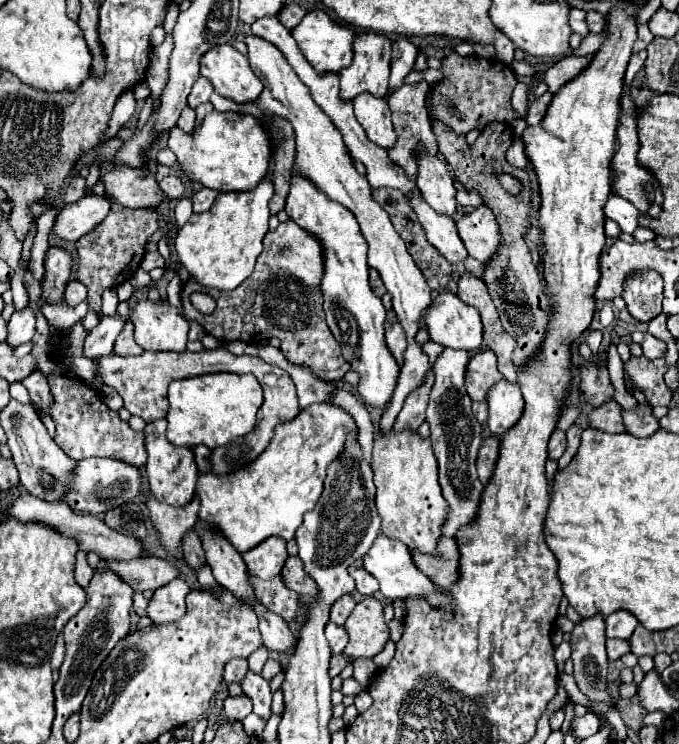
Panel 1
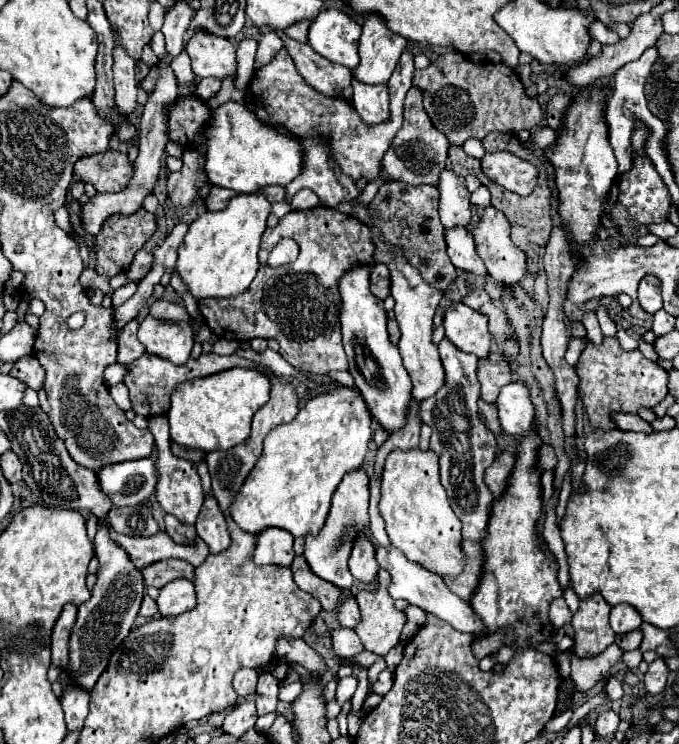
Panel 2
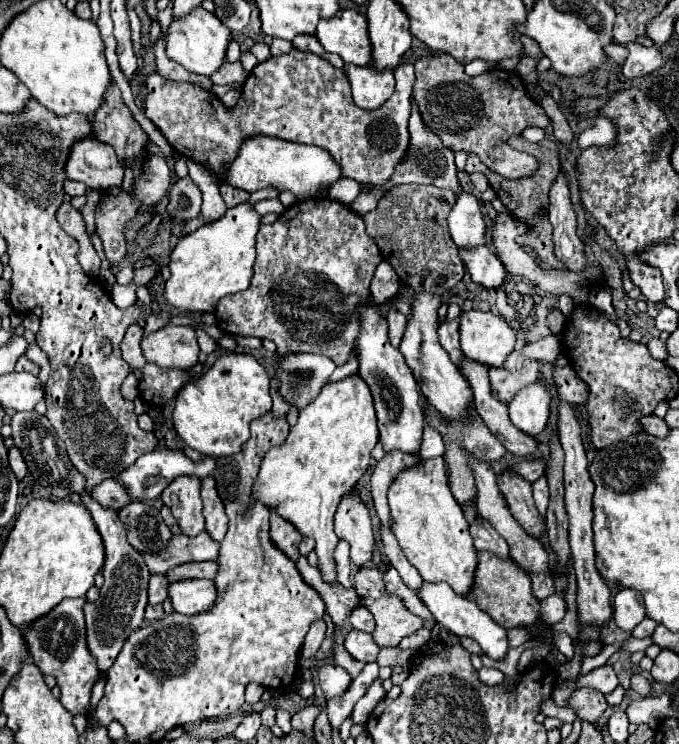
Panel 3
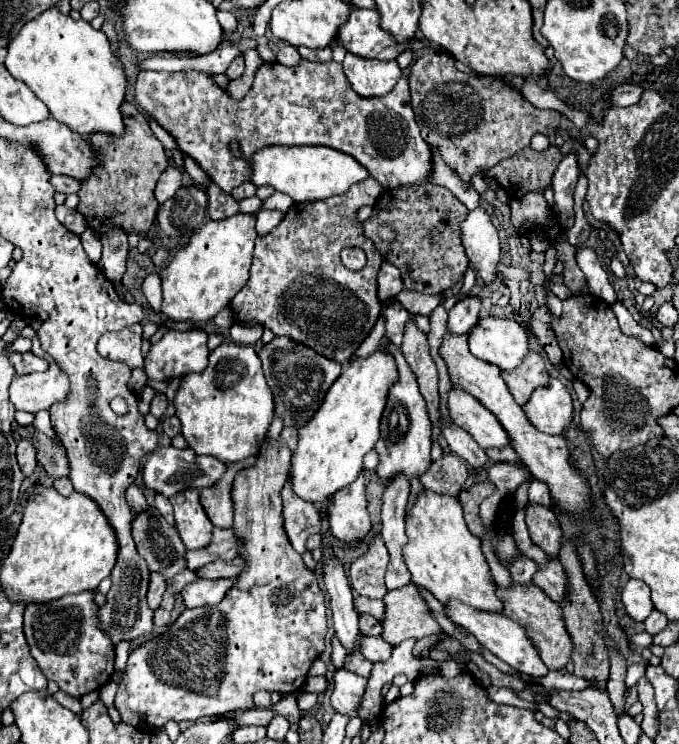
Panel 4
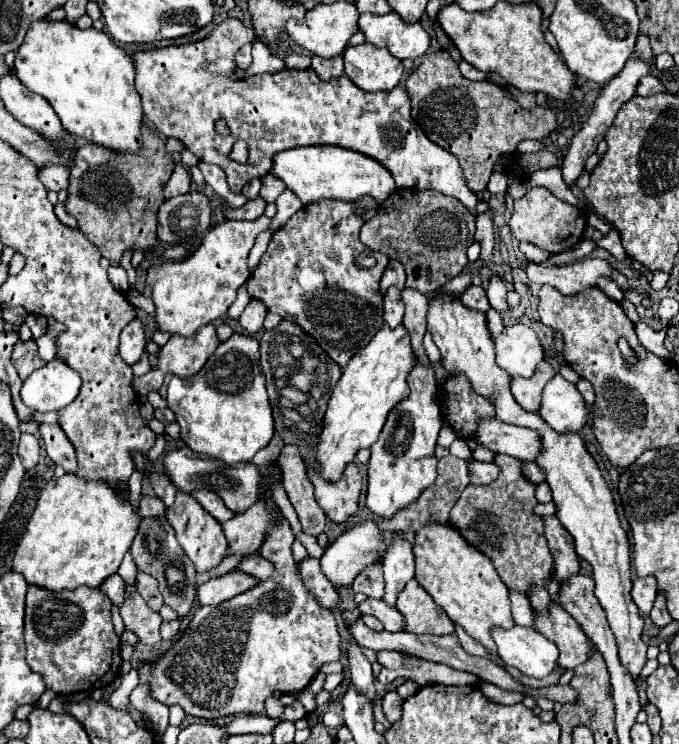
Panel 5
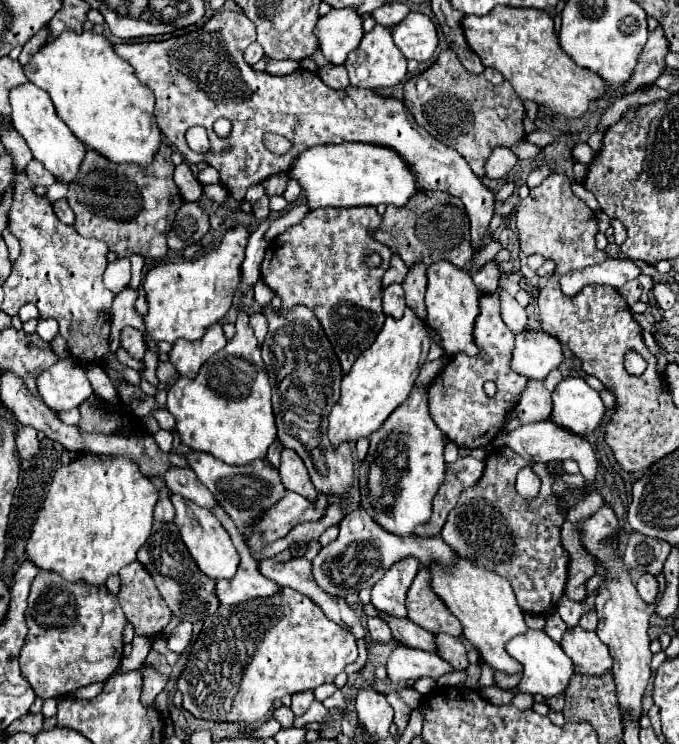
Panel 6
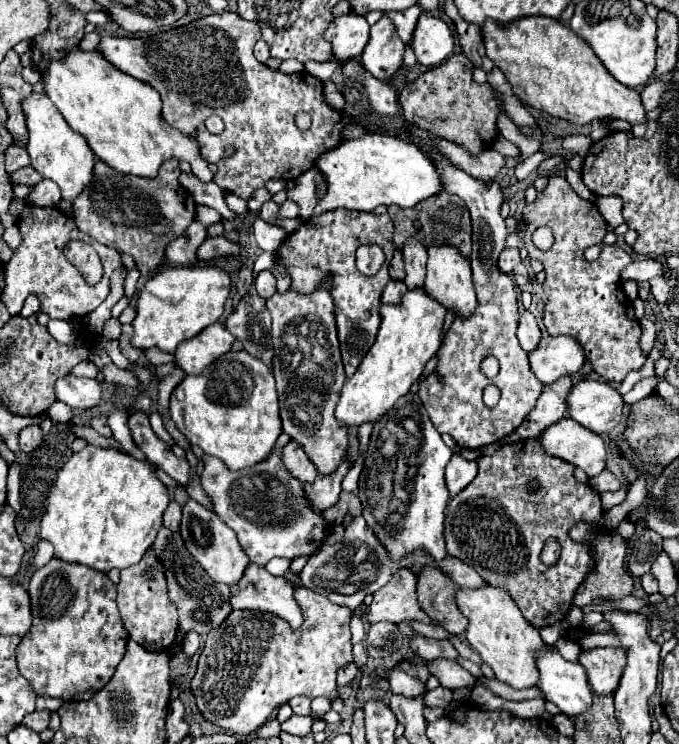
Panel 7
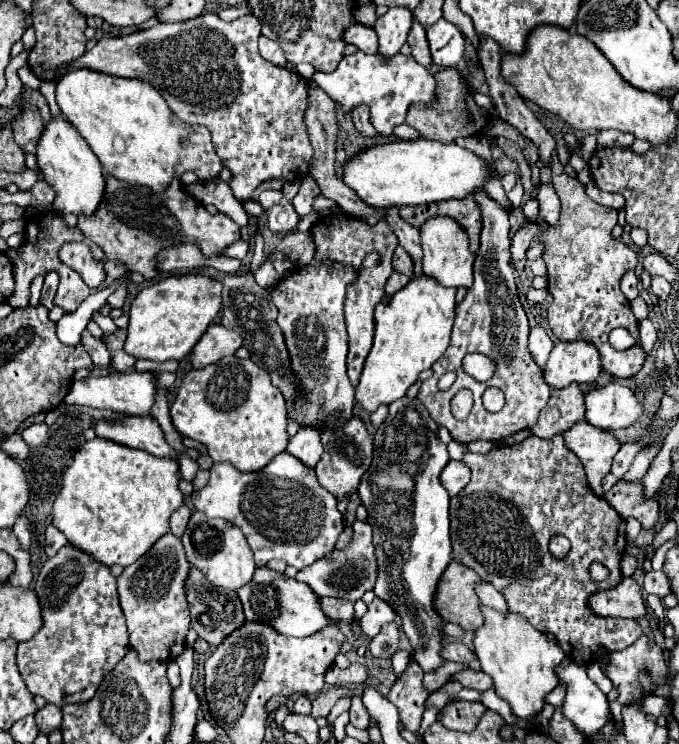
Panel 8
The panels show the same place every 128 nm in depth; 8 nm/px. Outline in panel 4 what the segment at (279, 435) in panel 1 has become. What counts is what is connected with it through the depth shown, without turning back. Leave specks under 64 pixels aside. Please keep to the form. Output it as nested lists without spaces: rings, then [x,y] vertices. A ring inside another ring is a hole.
[[[384,342],[368,358],[354,358],[352,362],[342,364],[342,374],[330,386],[330,390],[326,394],[326,400],[322,402],[322,406],[318,408],[318,412],[314,414],[310,424],[306,424],[306,428],[302,428],[302,432],[298,432],[298,450],[292,456],[290,476],[292,476],[292,482],[294,482],[294,492],[300,498],[310,500],[310,502],[322,506],[322,510],[324,510],[324,506],[328,502],[328,496],[332,496],[336,490],[340,490],[346,484],[356,480],[356,476],[362,472],[364,454],[370,452],[374,448],[374,444],[378,442],[380,418],[382,418],[382,412],[386,408],[388,392],[396,382],[398,382],[396,360],[394,360],[394,356],[390,354],[390,350],[386,348]],[[324,550],[324,558],[328,560],[324,566],[324,574],[326,574],[324,580],[330,594],[334,630],[340,644],[346,648],[346,656],[352,656],[358,650],[358,638],[362,636],[358,628],[360,614],[354,612],[354,598],[350,592],[350,584],[344,574],[344,568],[340,566],[338,560],[332,558],[330,550]]]

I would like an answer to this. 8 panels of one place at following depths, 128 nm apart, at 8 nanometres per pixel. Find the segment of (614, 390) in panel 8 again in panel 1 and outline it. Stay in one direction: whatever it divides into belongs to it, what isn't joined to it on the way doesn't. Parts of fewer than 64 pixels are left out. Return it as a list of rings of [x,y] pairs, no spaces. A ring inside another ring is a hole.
[[[500,380],[488,392],[488,428],[492,434],[506,434],[522,416],[524,398],[518,384]]]

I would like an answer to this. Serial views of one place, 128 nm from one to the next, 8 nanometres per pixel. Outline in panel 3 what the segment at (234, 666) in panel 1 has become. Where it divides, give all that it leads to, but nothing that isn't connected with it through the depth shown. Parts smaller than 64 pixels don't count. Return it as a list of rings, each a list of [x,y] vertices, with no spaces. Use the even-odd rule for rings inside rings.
[[[248,684],[246,686],[246,702],[248,704],[258,704],[262,700],[264,688],[260,684]]]

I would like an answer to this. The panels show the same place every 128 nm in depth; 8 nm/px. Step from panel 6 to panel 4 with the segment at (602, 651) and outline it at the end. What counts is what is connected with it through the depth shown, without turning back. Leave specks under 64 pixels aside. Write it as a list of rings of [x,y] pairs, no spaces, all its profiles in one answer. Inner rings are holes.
[[[514,584],[510,590],[498,588],[498,598],[504,602],[504,616],[522,624],[526,628],[528,636],[534,640],[534,644],[538,644],[538,650],[542,652],[542,660],[546,660],[548,670],[560,670],[570,662],[572,652],[574,652],[574,644],[572,644],[572,638],[566,630],[562,608],[554,600],[550,600],[534,584],[530,588],[520,588],[520,584]]]

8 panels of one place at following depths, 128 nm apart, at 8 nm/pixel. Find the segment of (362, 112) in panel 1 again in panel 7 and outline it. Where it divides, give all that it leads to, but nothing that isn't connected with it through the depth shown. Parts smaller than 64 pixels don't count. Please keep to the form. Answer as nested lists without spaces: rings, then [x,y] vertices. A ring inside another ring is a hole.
[[[382,16],[370,30],[370,44],[366,44],[366,52],[360,56],[362,64],[366,64],[368,72],[378,78],[390,76],[390,72],[398,70],[402,64],[406,44],[398,38],[396,26],[388,16]],[[331,80],[323,83],[323,95],[328,105],[333,109],[337,111],[342,111],[344,109],[346,104],[345,97]]]

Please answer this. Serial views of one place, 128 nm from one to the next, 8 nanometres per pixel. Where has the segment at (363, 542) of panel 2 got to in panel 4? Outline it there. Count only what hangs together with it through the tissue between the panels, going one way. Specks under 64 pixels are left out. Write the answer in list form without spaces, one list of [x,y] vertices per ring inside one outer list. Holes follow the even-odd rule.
[[[360,474],[352,484],[334,492],[328,500],[330,502],[326,506],[324,518],[326,518],[332,534],[344,542],[362,540],[366,536],[366,532],[370,530],[364,476]]]

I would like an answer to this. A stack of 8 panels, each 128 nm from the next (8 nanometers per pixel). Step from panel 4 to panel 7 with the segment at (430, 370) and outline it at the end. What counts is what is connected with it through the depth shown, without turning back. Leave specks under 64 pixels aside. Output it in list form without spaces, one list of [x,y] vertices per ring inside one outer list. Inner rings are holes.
[[[410,238],[406,240],[406,244],[402,246],[402,254],[404,254],[404,264],[406,264],[406,286],[408,288],[416,288],[416,286],[424,286],[424,278],[426,278],[426,248],[422,246],[420,240]]]

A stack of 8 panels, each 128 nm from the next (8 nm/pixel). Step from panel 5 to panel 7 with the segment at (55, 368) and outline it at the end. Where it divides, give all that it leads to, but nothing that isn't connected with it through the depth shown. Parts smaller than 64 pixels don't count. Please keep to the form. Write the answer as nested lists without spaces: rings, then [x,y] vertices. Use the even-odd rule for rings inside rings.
[[[66,376],[56,384],[56,398],[72,408],[96,408],[104,404],[104,382],[96,378]]]

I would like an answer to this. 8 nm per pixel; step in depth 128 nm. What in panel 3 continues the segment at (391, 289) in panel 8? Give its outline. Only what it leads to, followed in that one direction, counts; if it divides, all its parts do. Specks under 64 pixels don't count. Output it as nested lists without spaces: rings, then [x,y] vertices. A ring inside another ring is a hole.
[[[392,308],[386,316],[388,320],[388,336],[390,336],[390,344],[392,346],[400,346],[402,338],[404,338],[404,332],[406,332],[406,326],[408,326],[408,320],[402,312],[398,312],[396,308]]]

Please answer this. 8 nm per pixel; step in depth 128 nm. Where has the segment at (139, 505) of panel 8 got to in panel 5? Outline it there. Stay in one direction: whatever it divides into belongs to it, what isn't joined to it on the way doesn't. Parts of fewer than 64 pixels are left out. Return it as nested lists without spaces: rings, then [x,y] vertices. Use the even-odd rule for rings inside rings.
[[[76,474],[52,478],[44,486],[36,510],[30,516],[26,534],[22,536],[16,548],[12,570],[24,574],[28,584],[44,586],[50,590],[76,590],[78,586],[100,586],[122,564],[124,554],[130,550],[130,544],[138,534],[140,522],[142,518],[132,506],[130,498],[122,494],[122,490],[110,486],[106,480],[84,480]]]

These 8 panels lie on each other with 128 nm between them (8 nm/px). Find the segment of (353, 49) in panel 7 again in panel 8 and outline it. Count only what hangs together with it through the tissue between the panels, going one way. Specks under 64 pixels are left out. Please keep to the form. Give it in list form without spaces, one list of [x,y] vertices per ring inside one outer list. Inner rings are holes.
[[[352,24],[352,28],[346,28],[344,40],[358,46],[366,54],[378,54],[378,36],[374,28],[368,28],[364,24]]]

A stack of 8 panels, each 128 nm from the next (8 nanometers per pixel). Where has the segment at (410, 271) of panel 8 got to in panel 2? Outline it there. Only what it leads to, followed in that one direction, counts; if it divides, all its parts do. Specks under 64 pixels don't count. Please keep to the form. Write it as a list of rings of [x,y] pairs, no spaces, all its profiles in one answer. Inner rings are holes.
[[[374,264],[370,272],[370,290],[376,298],[390,296],[390,270],[386,264]]]

